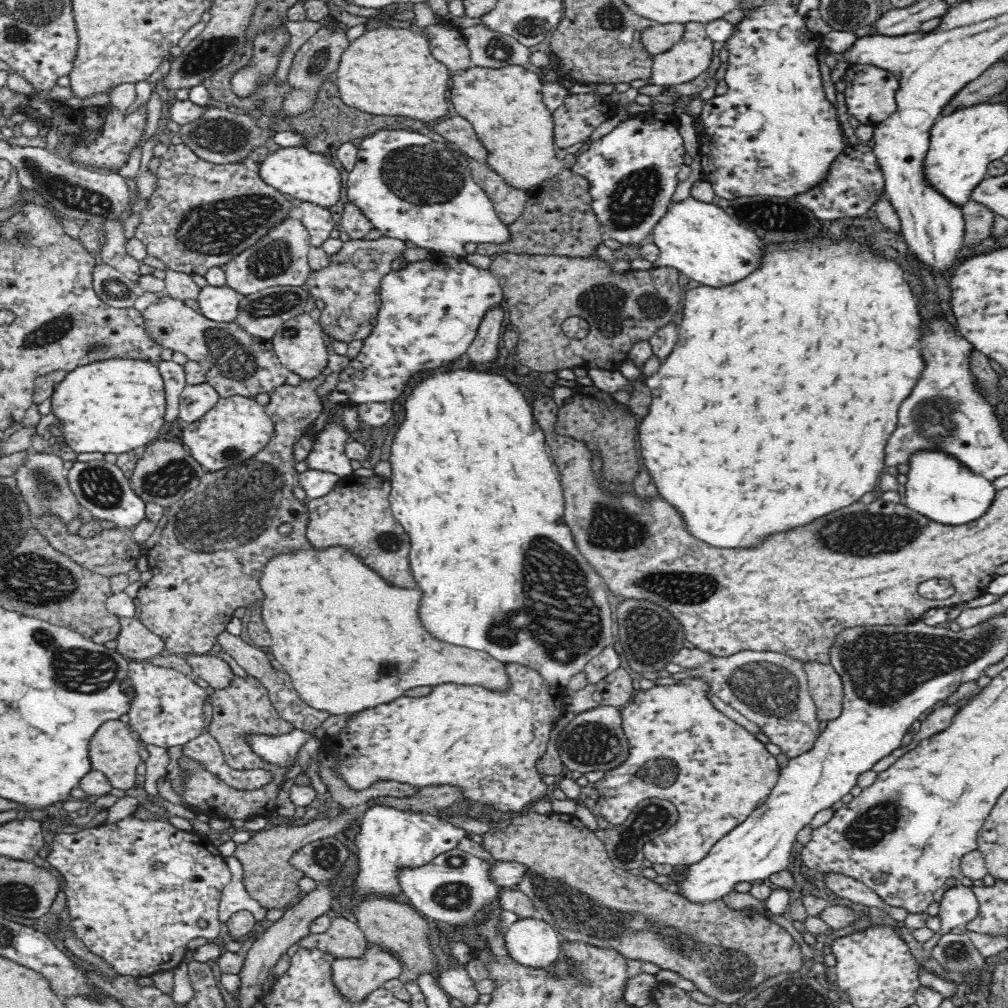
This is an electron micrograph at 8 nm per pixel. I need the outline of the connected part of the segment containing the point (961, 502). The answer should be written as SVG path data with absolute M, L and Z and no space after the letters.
M918 449L908 459L908 482L903 503L912 510L942 524L966 524L976 520L993 503L992 482L971 471L942 449Z

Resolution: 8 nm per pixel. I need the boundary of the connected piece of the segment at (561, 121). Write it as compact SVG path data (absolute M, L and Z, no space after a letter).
M595 93L569 94L564 99L562 106L551 114L554 146L568 150L578 142L583 143L602 122L616 114L617 109L610 95L595 95Z

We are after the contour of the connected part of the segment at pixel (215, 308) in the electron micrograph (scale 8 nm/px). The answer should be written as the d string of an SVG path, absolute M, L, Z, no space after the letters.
M204 286L199 290L197 302L201 313L218 323L232 322L237 315L241 294L228 286Z

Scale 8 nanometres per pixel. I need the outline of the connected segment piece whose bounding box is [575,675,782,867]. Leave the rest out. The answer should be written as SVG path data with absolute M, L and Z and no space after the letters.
M698 675L677 680L676 684L668 684L668 686L663 687L655 686L648 688L648 690L640 690L639 692L636 692L628 704L619 708L620 719L622 719L622 731L624 731L626 741L628 741L630 746L628 750L628 758L624 760L624 763L603 774L600 780L597 780L596 782L588 781L585 786L581 786L581 793L575 798L577 806L583 806L595 819L606 820L606 822L614 828L619 828L624 824L629 814L641 800L656 797L659 799L668 799L674 804L679 814L678 821L662 835L643 844L643 855L646 860L650 860L650 862L654 864L669 864L670 866L684 865L685 867L690 867L692 864L702 862L702 860L708 856L708 852L710 852L710 849L718 842L718 840L721 840L728 834L728 832L731 832L734 828L737 828L740 824L744 823L757 806L764 804L770 791L777 783L779 774L782 770L778 765L776 758L768 752L766 744L750 734L750 732L745 730L740 724L736 724L736 722L730 720L728 716L724 716L720 710L717 710L714 707L714 704L712 704L710 700L711 693L712 690L708 683L708 679L698 677Z

